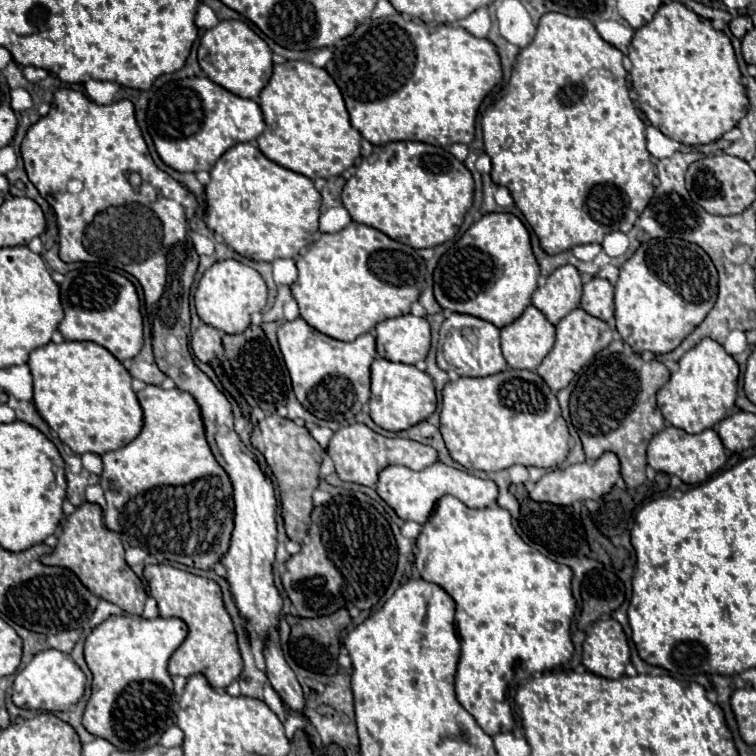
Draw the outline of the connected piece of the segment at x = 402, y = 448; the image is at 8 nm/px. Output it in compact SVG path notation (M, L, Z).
M352 424L340 428L328 444L328 456L336 464L336 472L346 482L356 482L362 486L374 486L378 482L378 474L390 464L402 464L412 470L422 470L438 460L438 452L432 446L406 440L406 438L386 438L376 434L364 424Z

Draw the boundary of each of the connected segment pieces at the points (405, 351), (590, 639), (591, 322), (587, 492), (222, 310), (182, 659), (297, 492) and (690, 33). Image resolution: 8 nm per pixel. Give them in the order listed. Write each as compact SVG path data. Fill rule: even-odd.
M412 314L384 320L376 326L376 344L380 358L416 364L430 350L430 324Z
M602 618L592 624L584 640L582 664L604 678L616 678L624 674L630 662L630 646L626 634L614 618Z
M576 308L556 324L556 344L554 344L552 352L542 360L542 364L538 366L536 372L544 378L544 382L554 392L558 392L564 386L568 386L575 378L574 376L581 372L592 361L594 356L600 350L604 350L610 342L612 342L610 326L604 320L584 312L582 308Z
M606 452L594 462L572 464L568 468L558 468L558 470L544 474L536 482L534 490L530 492L530 498L536 502L552 502L552 504L560 504L560 506L570 506L578 500L588 500L588 498L598 500L612 490L612 486L616 484L618 478L620 478L620 460L614 452Z
M220 260L220 262L212 264L204 272L202 280L198 282L196 294L194 294L198 316L206 324L210 324L226 334L244 332L250 326L252 314L260 312L266 306L266 300L268 300L268 288L266 288L262 276L254 268L250 268L238 260Z
M146 566L144 578L148 582L150 594L158 602L160 616L162 618L176 616L184 620L190 630L186 640L172 654L168 672L172 676L184 676L184 678L200 672L208 678L212 688L226 688L230 686L230 682L238 680L244 662L238 650L238 638L232 618L224 608L220 586L210 578L202 578L172 566Z
M270 414L270 416L266 416L259 422L258 427L260 429L260 434L257 435L258 438L254 438L252 435L250 437L252 445L259 450L262 454L264 454L264 458L266 458L266 462L268 462L268 466L272 468L272 472L274 472L274 476L276 476L276 480L278 480L278 488L280 488L280 500L282 500L282 518L284 518L284 526L286 526L286 534L288 534L288 538L290 540L294 540L294 542L298 542L298 544L302 544L302 540L306 538L306 534L308 534L308 526L310 526L310 512L312 512L312 492L314 492L314 484L318 486L318 472L320 472L320 462L322 462L322 448L318 446L318 442L310 436L310 432L304 428L304 426L298 426L298 424L294 424L292 420L288 420L288 418L282 418L282 416L278 416L278 414Z
M680 2L662 4L654 20L634 32L634 38L628 46L628 58L632 62L630 80L638 92L640 110L654 128L676 142L696 146L720 140L722 134L732 130L748 112L748 96L730 38L716 30L710 20L694 14Z

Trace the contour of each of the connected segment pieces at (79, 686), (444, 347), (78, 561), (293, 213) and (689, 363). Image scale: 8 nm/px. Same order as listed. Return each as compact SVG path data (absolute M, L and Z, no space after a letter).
M42 650L32 658L32 662L24 670L16 674L12 686L14 688L12 700L18 708L58 712L76 704L84 696L84 686L86 686L86 674L76 666L76 662L68 654L60 650Z
M452 312L440 328L438 366L446 372L454 370L460 376L490 376L504 372L508 368L508 362L504 360L500 350L500 330L488 320Z
M84 502L76 508L74 514L66 518L66 524L58 534L58 544L54 552L50 556L42 556L42 562L50 566L70 568L90 592L112 604L118 604L128 614L140 616L144 610L144 602L148 596L144 584L124 560L124 544L120 540L120 534L104 526L102 508L98 504Z
M236 144L236 146L232 146L228 152L224 152L224 154L220 156L220 160L216 162L216 166L212 168L210 176L212 176L212 182L206 186L206 224L208 224L208 228L210 228L212 232L220 234L220 236L226 240L226 244L228 244L230 248L234 248L240 256L250 258L250 260L256 260L256 262L262 262L262 260L264 260L264 262L272 262L272 260L276 260L276 258L296 258L306 246L310 246L312 242L318 240L318 236L320 236L320 230L318 230L318 216L320 216L322 196L320 196L320 192L314 188L314 182L312 182L310 178L306 178L306 176L302 176L302 174L298 174L298 172L292 172L292 170L288 170L288 168L284 168L284 166L272 162L272 160L266 158L258 148L254 148L252 144Z
M704 338L680 358L676 367L667 367L670 379L658 390L658 408L672 426L696 434L706 428L716 428L720 420L732 414L740 374L738 362L716 340Z

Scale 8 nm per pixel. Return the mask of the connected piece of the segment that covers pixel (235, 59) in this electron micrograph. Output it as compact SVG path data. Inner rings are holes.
M222 20L218 26L204 32L198 46L198 62L204 74L216 84L250 100L258 100L262 88L272 76L272 50L268 44L242 20Z

